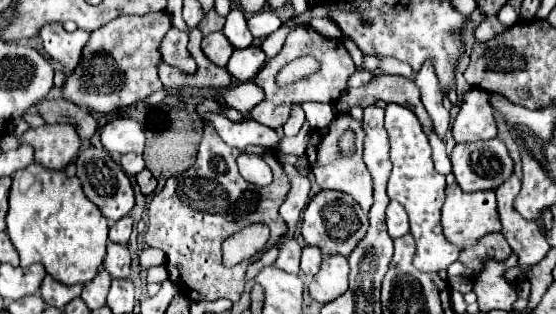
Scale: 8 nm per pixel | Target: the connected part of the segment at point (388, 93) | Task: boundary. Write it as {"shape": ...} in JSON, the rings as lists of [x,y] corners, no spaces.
{"shape":[[[399,75],[373,77],[367,85],[359,87],[359,89],[347,89],[347,91],[343,91],[343,95],[335,103],[335,107],[337,107],[337,111],[349,111],[355,105],[367,107],[367,105],[375,103],[375,99],[383,99],[385,103],[397,103],[397,105],[409,107],[419,117],[423,131],[427,135],[433,133],[433,121],[429,119],[429,113],[425,111],[425,107],[421,103],[417,85]]]}

